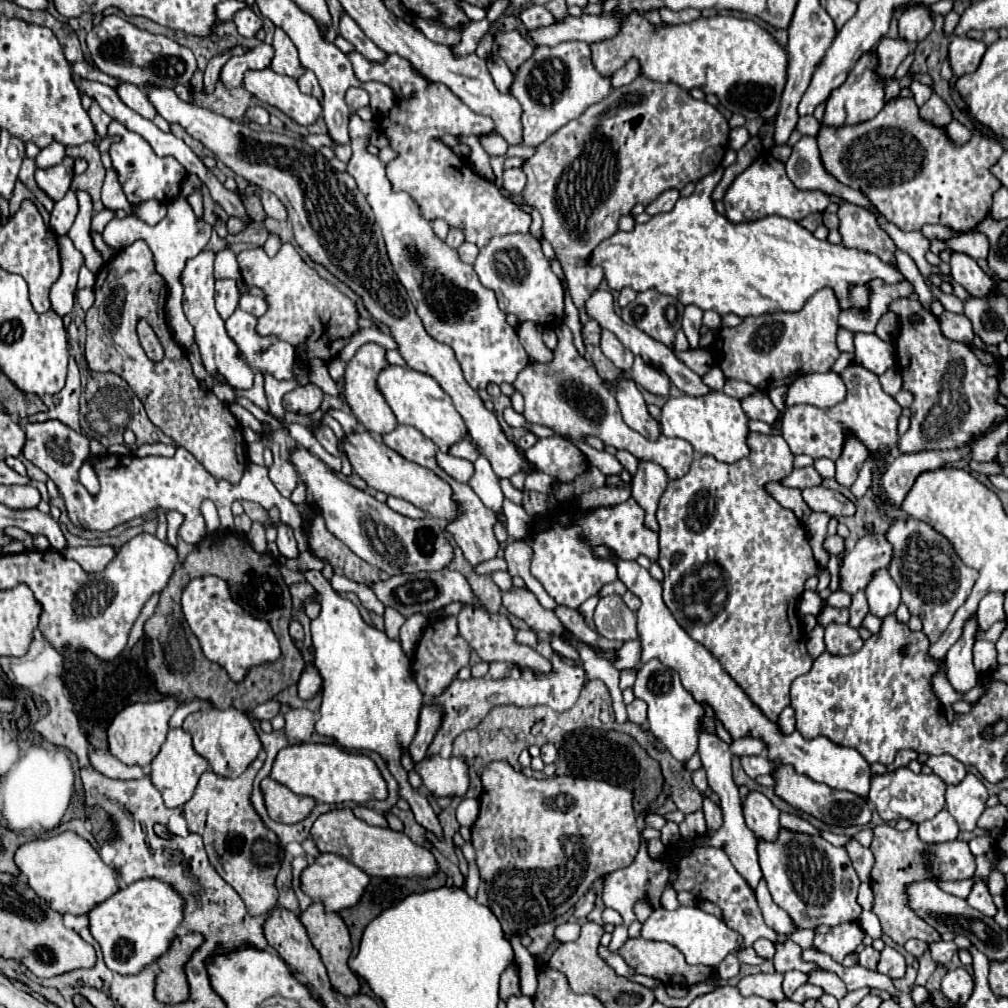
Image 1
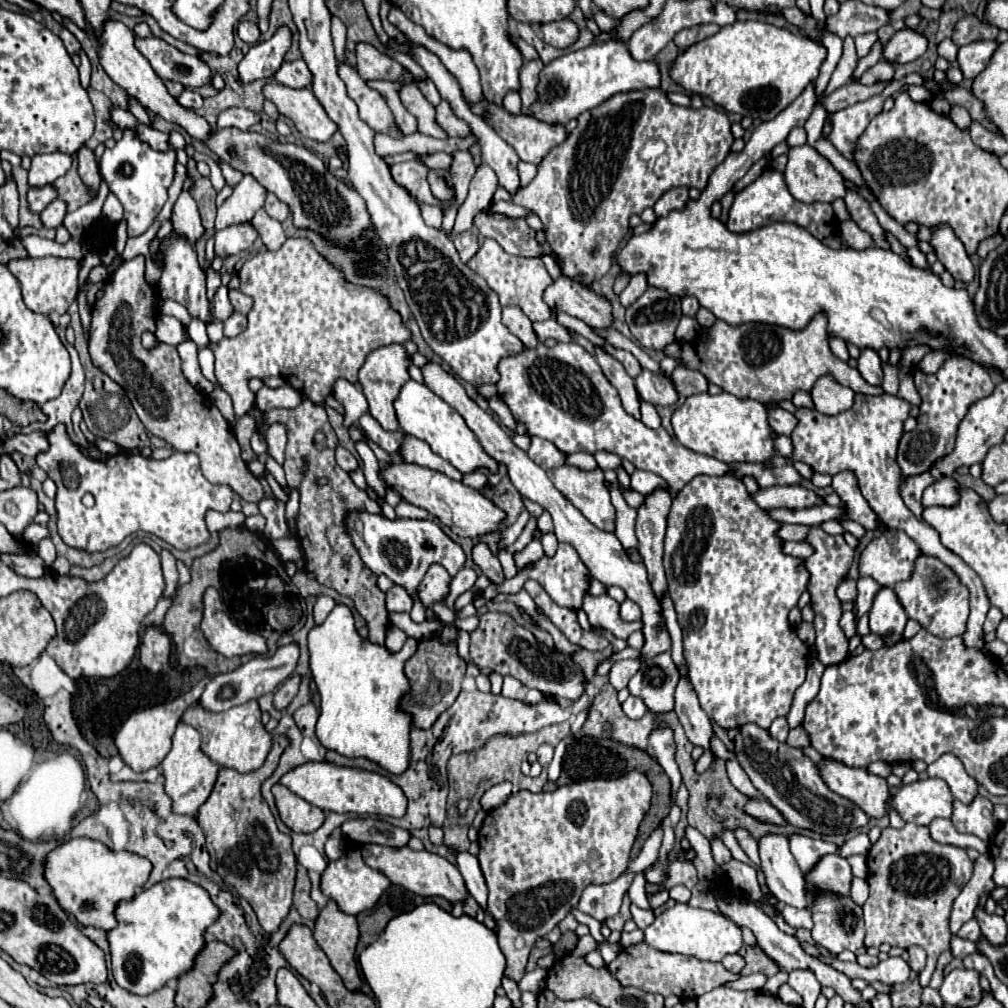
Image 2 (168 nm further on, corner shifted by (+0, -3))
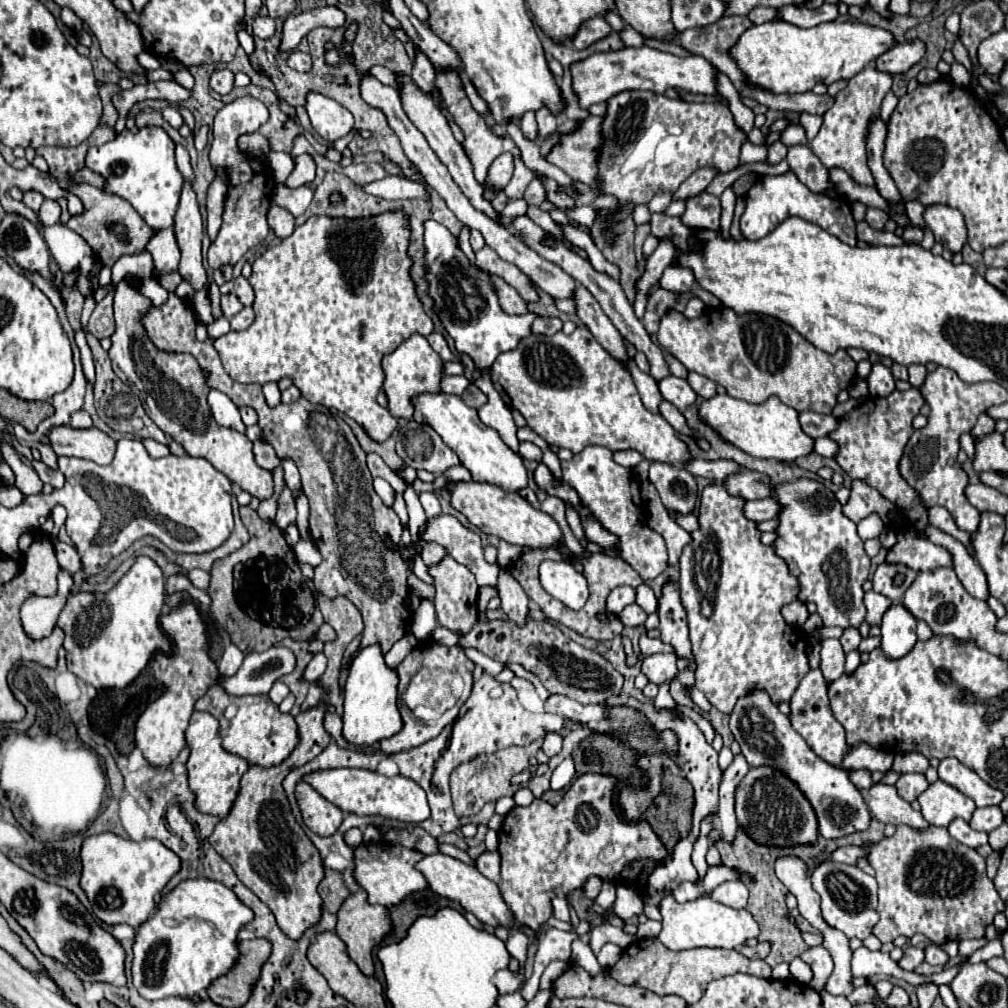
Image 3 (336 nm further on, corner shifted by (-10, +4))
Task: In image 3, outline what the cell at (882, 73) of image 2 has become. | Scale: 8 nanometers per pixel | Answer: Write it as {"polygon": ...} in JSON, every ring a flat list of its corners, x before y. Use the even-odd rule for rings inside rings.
{"polygon":[[865,67,847,81,847,85,835,95,835,103,825,111,823,125,817,137,809,143,813,153,821,159,821,163,829,167,845,169,857,183,873,187,873,175,867,167,867,127,871,119,879,119,881,101,891,91,891,75,877,71,875,67]]}

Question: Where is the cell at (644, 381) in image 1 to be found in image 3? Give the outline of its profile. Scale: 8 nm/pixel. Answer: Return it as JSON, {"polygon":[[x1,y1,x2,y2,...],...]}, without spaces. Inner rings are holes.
{"polygon":[[673,375,663,379,659,383,659,389,661,389,663,399,671,401,679,411,685,411,687,407,691,407,697,401,697,393,691,389,691,385,685,379,679,379]]}

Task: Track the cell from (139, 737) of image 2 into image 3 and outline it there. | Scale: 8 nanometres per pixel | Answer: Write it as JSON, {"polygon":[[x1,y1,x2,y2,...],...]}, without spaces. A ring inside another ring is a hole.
{"polygon":[[185,601,171,613,163,615,161,627,173,641,171,655,157,653,153,659,153,673,163,683,165,691,141,713,135,725,135,745,153,767,169,767,177,759,185,747,185,731,195,709,195,701,219,681,217,665,209,657,209,623,195,601]]}

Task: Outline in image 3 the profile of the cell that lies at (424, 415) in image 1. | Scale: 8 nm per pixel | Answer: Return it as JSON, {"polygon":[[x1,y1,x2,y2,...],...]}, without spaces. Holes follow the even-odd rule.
{"polygon":[[421,393,413,399,415,405,415,415,413,419,417,423,427,423,433,427,441,439,459,455,461,465,471,473,473,481,479,483,491,483,499,485,507,493,517,493,527,487,527,469,523,465,523,459,511,451,491,427,483,427,479,423,477,411,467,407,459,395,447,395,447,393]]}

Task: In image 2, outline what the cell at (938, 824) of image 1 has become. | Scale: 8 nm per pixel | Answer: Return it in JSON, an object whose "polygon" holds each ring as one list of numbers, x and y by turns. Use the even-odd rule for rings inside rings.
{"polygon":[[935,818,931,822,929,830,931,830,931,838,939,844,951,844,951,846,959,846,959,848,975,848,981,854,989,852,989,844,985,840,979,840,973,834,957,832,949,818]]}

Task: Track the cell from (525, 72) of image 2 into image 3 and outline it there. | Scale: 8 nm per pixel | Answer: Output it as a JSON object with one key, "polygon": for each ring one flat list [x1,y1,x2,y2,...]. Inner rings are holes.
{"polygon":[[547,109,537,111,537,123,539,123,539,143,553,141,551,137,557,131,557,115,551,115]]}

